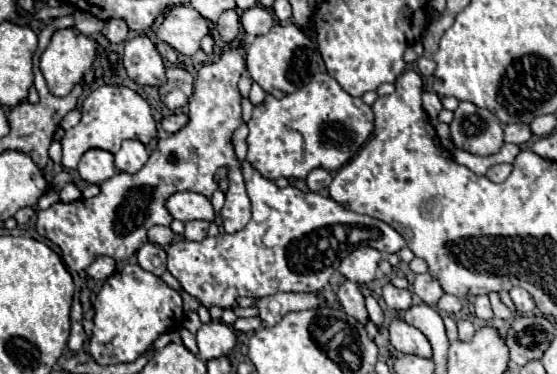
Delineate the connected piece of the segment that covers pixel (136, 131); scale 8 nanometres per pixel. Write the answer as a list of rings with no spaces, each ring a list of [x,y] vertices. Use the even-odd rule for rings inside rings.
[[[114,85],[96,87],[86,97],[82,109],[84,111],[82,111],[80,123],[68,129],[64,139],[60,141],[62,143],[62,165],[66,169],[76,169],[80,157],[88,149],[104,149],[104,151],[116,153],[120,149],[120,141],[124,139],[138,139],[144,145],[148,145],[158,133],[150,105],[130,87],[122,87],[122,85],[120,87],[114,87]]]

